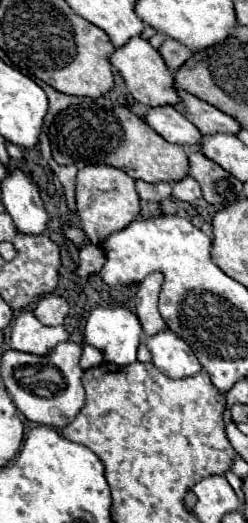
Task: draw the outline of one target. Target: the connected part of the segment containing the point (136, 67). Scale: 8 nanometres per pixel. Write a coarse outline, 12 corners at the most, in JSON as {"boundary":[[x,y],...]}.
{"boundary":[[142,37],[110,55],[130,95],[148,105],[180,101],[172,71]]}

